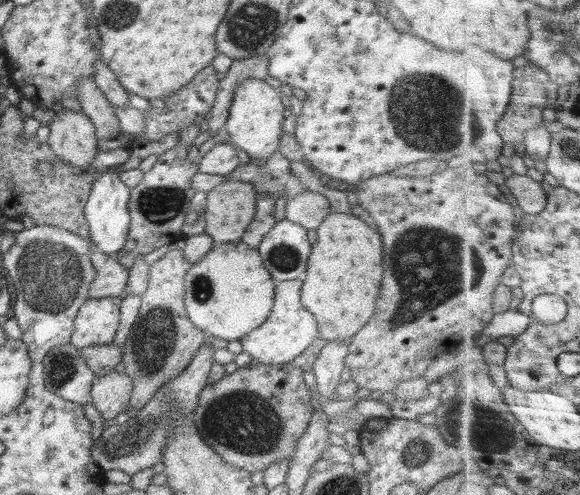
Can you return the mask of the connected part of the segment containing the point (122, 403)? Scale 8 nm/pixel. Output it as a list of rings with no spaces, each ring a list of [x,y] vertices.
[[[114,370],[105,375],[97,375],[91,386],[91,404],[104,420],[112,420],[125,412],[132,391],[132,379],[125,372]]]

